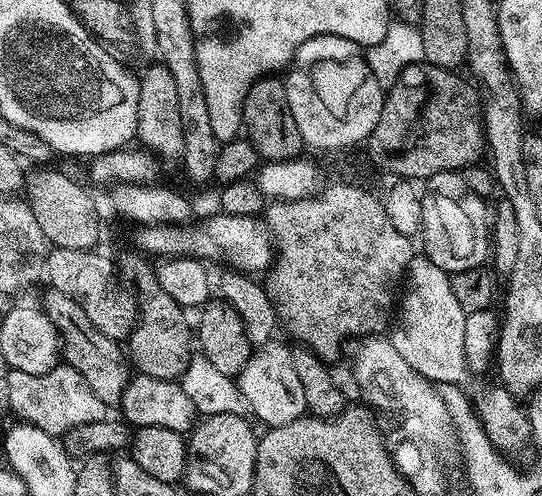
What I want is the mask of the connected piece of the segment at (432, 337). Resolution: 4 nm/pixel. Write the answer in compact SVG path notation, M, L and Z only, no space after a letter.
M415 257L410 262L410 269L404 280L404 294L392 327L394 336L388 341L396 355L402 357L416 374L435 385L465 384L464 381L468 378L464 361L465 320L466 311L460 309L460 301L452 291L448 272L428 258Z

